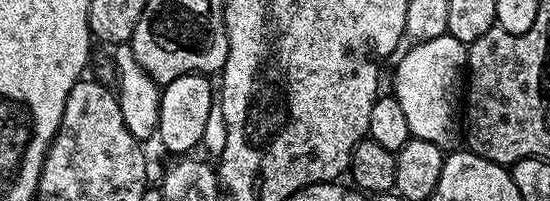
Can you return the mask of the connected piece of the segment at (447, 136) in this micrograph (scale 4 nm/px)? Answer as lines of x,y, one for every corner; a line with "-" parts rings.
448,34
439,38
423,40
412,45
407,58
392,73
392,95
396,96
399,106
403,106
403,114
407,117
410,133
418,140
435,142
442,150
453,150
458,147
463,132
459,127
459,113
463,108
463,77
467,72
467,48

